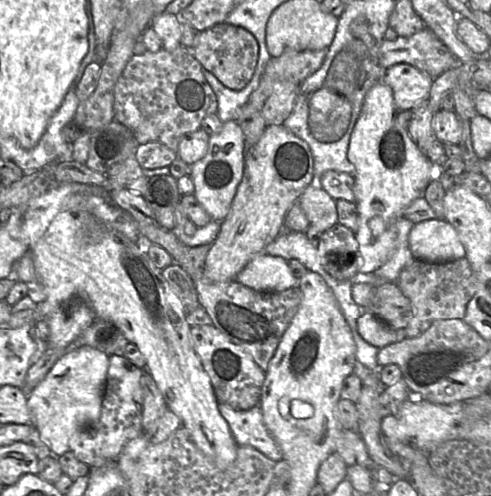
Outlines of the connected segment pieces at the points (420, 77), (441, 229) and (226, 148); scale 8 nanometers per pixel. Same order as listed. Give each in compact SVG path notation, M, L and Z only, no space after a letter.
M400 63L386 69L383 82L393 91L394 103L400 111L411 110L427 100L433 78L416 67Z
M445 219L415 224L409 233L408 243L413 257L426 262L448 262L466 255L457 231Z
M229 120L223 122L222 130L218 134L209 137L206 155L189 168L194 184L193 196L214 221L221 222L230 211L232 201L243 178L245 153L241 127L235 120Z

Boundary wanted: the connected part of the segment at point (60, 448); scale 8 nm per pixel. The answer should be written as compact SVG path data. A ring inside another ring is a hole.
M82 346L57 360L45 378L27 395L31 425L38 431L53 456L59 457L70 451L70 437L98 421L108 367L107 354L90 346Z

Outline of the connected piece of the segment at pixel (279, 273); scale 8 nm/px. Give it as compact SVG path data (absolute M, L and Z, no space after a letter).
M267 253L253 258L237 274L235 281L261 292L281 292L298 285L288 261Z

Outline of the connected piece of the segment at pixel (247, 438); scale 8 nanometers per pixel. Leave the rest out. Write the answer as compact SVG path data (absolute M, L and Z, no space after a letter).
M219 403L219 411L238 445L251 446L274 461L282 460L281 450L264 423L259 405L249 410L235 410Z

